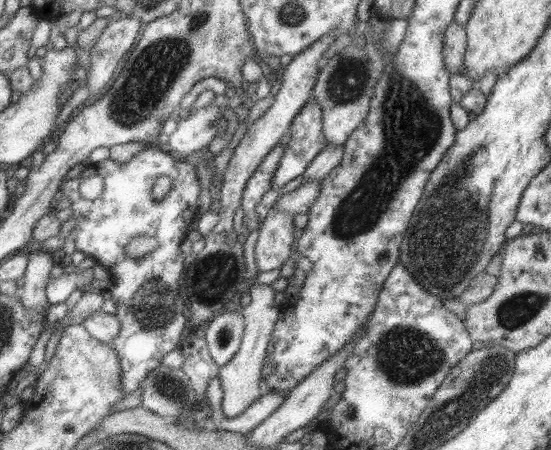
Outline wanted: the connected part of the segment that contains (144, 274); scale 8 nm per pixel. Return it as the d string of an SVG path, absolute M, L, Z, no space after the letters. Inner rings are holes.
M157 144L145 146L139 153L136 153L127 163L117 163L108 157L105 158L101 163L90 163L87 165L87 168L83 169L78 175L78 177L72 179L65 179L60 186L60 191L62 192L62 197L65 199L69 199L70 208L71 208L71 217L75 219L75 249L77 251L81 251L85 256L92 257L97 264L102 265L109 273L109 277L113 277L115 279L115 283L111 285L107 285L104 290L106 295L113 299L115 303L115 317L117 317L117 322L120 324L120 331L118 332L117 338L113 339L111 344L112 349L117 354L119 368L120 368L120 391L124 394L123 399L128 396L133 391L136 391L140 386L140 383L144 381L144 378L147 377L147 373L150 373L153 369L156 369L159 365L161 365L161 360L165 354L173 350L176 345L178 345L179 336L181 335L183 330L187 330L187 320L185 315L183 315L183 309L186 307L185 299L181 296L179 297L179 278L184 275L184 266L186 264L187 258L183 256L181 253L179 244L181 240L186 237L188 233L188 223L193 219L197 219L198 217L198 206L197 206L197 198L199 197L199 191L201 189L200 183L198 181L198 177L195 173L195 167L191 164L183 163L182 161L174 161L171 162L163 155L164 147L161 147ZM92 175L100 175L103 178L103 189L101 193L95 197L95 199L83 199L81 197L81 193L79 193L79 184L85 180L87 177L91 177ZM163 176L169 178L169 186L167 195L163 197L163 199L154 199L153 198L153 184L155 184L155 180L157 177ZM135 236L147 236L153 237L158 242L157 247L151 251L151 253L147 253L147 255L143 255L143 257L137 257L137 259L131 259L131 257L125 257L125 245L127 242L131 240L131 238L135 238Z

